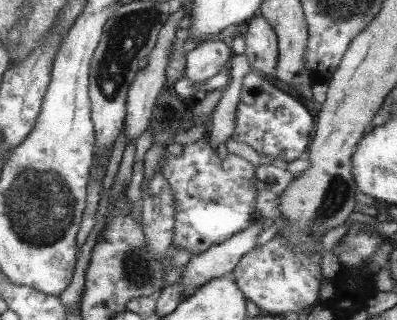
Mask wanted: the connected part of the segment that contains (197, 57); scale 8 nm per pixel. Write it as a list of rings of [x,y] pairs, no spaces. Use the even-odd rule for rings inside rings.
[[[205,41],[192,51],[185,53],[185,77],[193,82],[207,82],[230,63],[231,48],[229,41]]]

